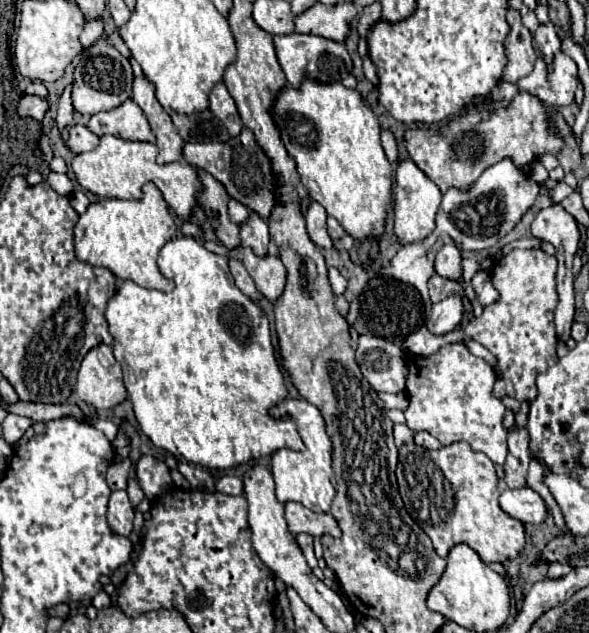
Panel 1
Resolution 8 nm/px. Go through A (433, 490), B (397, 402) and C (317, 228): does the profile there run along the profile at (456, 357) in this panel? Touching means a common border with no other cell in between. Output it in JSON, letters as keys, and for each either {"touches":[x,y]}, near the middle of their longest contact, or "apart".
{"A":{"touches":[472,449]},"B":{"touches":[408,400]},"C":"apart"}

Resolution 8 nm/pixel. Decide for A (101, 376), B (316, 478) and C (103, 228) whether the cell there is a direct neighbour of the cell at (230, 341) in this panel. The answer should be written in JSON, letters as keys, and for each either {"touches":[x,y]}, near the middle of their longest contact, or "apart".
{"A":{"touches":[121,372]},"B":{"touches":[296,427]},"C":{"touches":[160,273]}}

